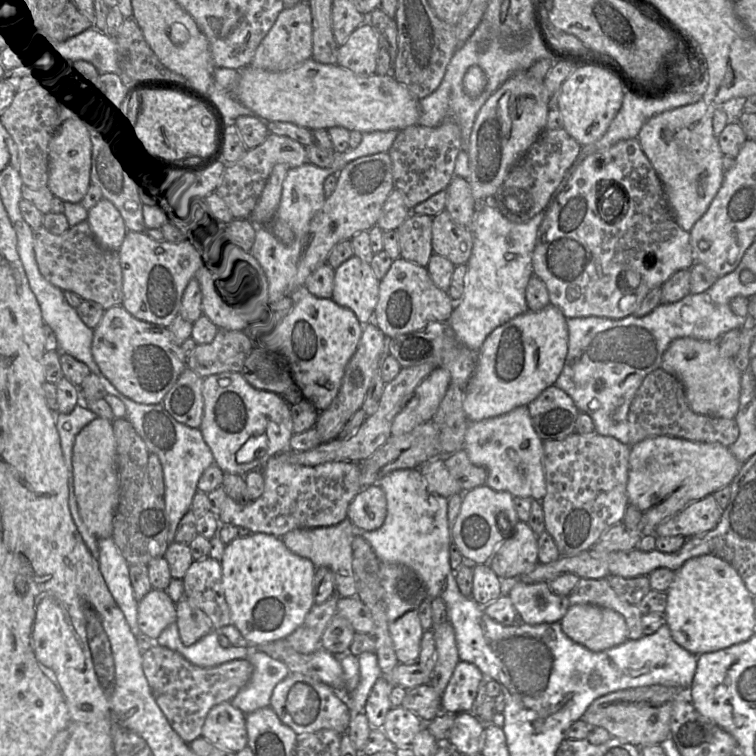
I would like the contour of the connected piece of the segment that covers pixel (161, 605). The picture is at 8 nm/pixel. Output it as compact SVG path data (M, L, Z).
M152 588L138 602L139 629L148 637L156 640L173 622L176 622L176 603L166 590Z

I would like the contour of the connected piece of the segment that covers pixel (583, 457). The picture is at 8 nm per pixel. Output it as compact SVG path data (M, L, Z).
M595 431L589 434L574 432L561 440L544 441L543 450L547 492L541 504L545 528L555 540L561 556L573 556L592 548L607 529L622 522L629 506L627 482L631 446Z

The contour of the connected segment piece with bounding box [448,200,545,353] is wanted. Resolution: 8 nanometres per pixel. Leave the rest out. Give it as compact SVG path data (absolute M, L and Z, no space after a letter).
M492 200L476 212L473 224L469 227L474 236L474 243L471 256L466 264L468 270L464 294L459 301L455 301L455 307L448 320L456 338L472 351L478 353L485 339L493 330L528 311L526 288L533 275L533 253L544 216L545 211L541 211L526 222L511 222L499 211Z

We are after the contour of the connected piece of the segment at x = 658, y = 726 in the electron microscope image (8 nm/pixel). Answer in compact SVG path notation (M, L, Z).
M659 684L622 689L595 699L586 709L582 719L589 726L605 728L612 737L637 747L660 744L670 736L670 719L676 701L692 703L689 688Z

